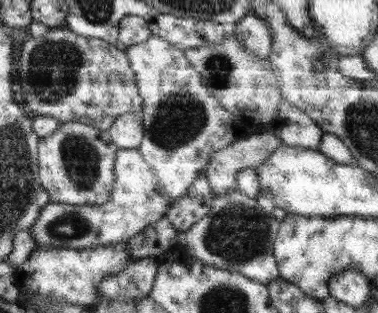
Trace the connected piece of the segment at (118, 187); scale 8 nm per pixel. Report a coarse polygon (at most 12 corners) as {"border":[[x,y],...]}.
{"border":[[118,148],[112,199],[49,202],[36,247],[125,242],[170,208],[137,149]]}

